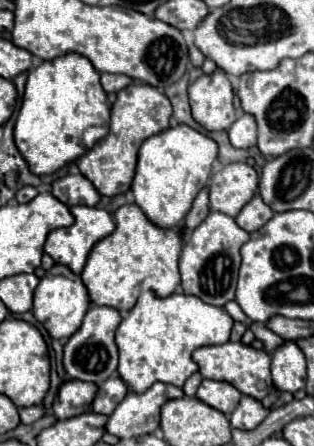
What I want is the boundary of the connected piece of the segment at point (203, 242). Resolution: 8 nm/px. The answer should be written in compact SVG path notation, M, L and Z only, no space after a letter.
M209 212L209 216L191 232L189 244L185 242L179 258L183 292L197 296L213 306L225 306L231 302L235 298L235 280L241 264L239 250L249 238L251 234L237 226L235 218L221 212Z

